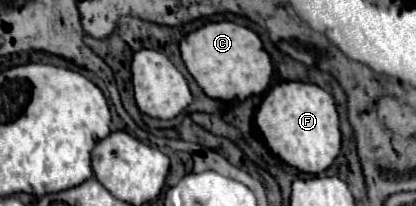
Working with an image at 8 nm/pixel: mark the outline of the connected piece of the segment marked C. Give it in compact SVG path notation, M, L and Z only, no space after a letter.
M210 22L180 42L182 60L206 96L224 102L242 102L270 88L274 66L256 32L234 22Z

